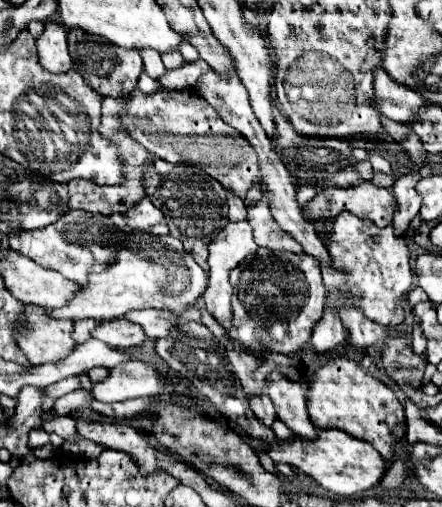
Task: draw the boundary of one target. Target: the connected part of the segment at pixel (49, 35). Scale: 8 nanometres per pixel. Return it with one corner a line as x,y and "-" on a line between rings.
45,21
43,33
37,37
37,53
41,65
51,73
65,73
73,67
67,51
67,33
59,23

